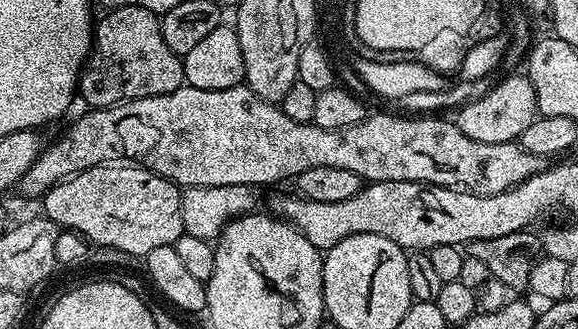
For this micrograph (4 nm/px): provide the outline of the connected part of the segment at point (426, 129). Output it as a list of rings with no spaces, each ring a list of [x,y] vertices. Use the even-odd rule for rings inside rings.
[[[240,85],[221,89],[220,91],[210,91],[209,89],[197,89],[196,87],[181,86],[173,93],[165,93],[157,97],[145,97],[144,99],[131,99],[128,103],[116,103],[113,107],[100,107],[98,109],[84,110],[84,115],[64,133],[60,139],[55,139],[51,144],[44,146],[40,150],[37,161],[25,173],[25,177],[19,182],[18,190],[24,196],[42,197],[53,185],[57,185],[63,179],[70,179],[72,175],[81,173],[85,169],[102,167],[104,165],[115,165],[120,161],[130,161],[135,165],[142,165],[151,171],[156,171],[161,177],[165,177],[171,183],[176,183],[180,189],[189,187],[216,187],[217,185],[241,185],[259,187],[263,183],[279,183],[282,179],[294,180],[295,176],[305,173],[305,169],[317,169],[317,165],[329,165],[332,169],[349,169],[349,173],[357,173],[367,183],[380,183],[381,181],[413,181],[414,183],[432,183],[438,187],[453,187],[465,191],[472,191],[474,195],[496,195],[505,193],[509,188],[521,185],[529,177],[541,173],[545,169],[545,160],[537,157],[533,153],[525,153],[525,149],[519,147],[518,142],[514,143],[490,143],[489,141],[473,141],[473,137],[465,137],[461,133],[458,122],[447,119],[406,119],[403,115],[375,115],[368,114],[357,125],[349,125],[345,129],[321,129],[313,122],[298,123],[292,121],[290,117],[285,117],[285,113],[274,103],[267,103],[260,99],[258,95],[251,92],[250,87]]]

